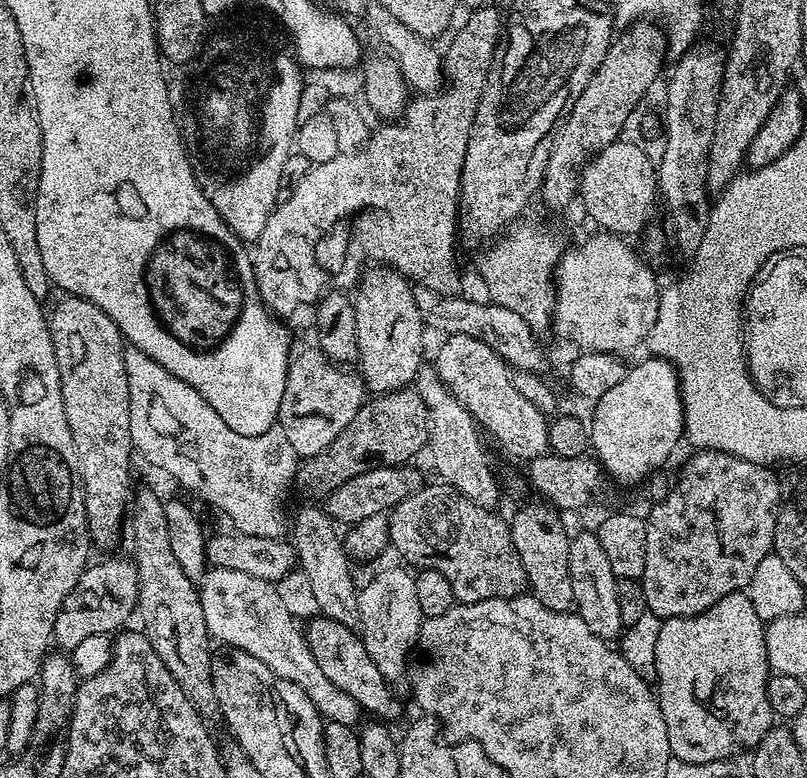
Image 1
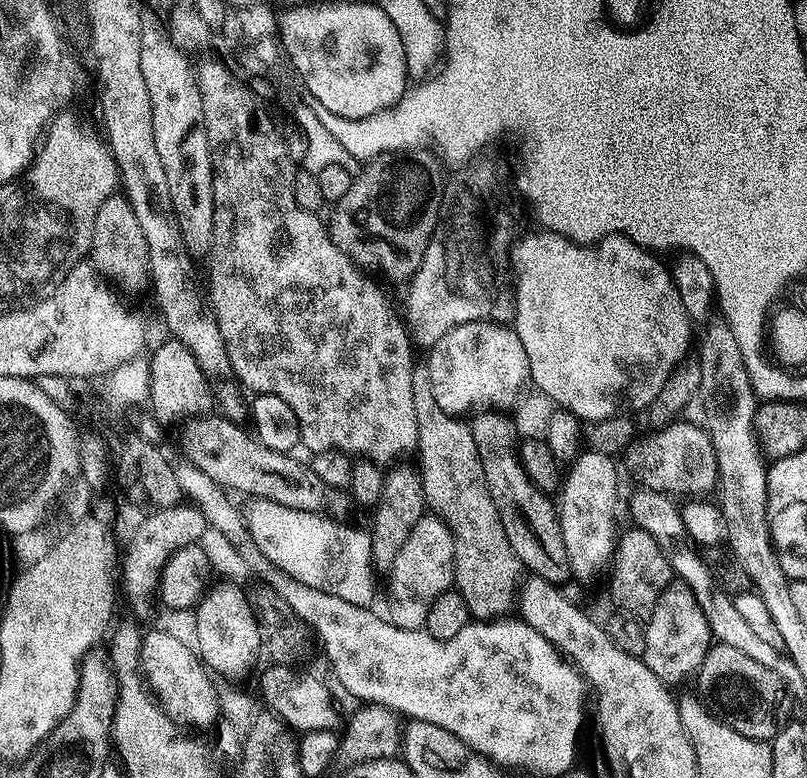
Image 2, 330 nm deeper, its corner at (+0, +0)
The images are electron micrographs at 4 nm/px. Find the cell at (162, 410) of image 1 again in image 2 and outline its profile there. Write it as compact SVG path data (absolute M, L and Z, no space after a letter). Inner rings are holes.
M252 498L247 503L249 536L258 546L258 550L262 550L264 557L278 570L282 570L285 576L314 590L342 598L342 602L359 608L367 608L373 603L371 600L376 596L376 584L372 581L372 538L367 531L359 532L358 529L347 528L344 522L337 522L321 513L299 512L297 508L278 506L278 502L270 502L263 498Z

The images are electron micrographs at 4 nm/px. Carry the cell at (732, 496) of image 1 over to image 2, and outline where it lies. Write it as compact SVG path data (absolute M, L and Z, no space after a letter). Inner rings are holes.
M681 582L669 583L668 589L660 595L654 610L646 618L644 637L644 664L650 666L661 682L669 686L677 686L683 682L684 676L699 672L700 663L714 643L706 614L691 590Z

